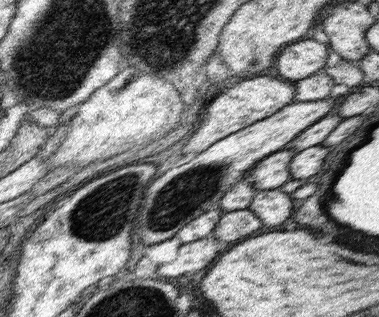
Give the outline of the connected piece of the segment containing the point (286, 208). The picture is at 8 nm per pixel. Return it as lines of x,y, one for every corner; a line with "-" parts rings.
281,189
257,190
254,198
249,210
261,218
263,228
279,226
291,216
293,202

